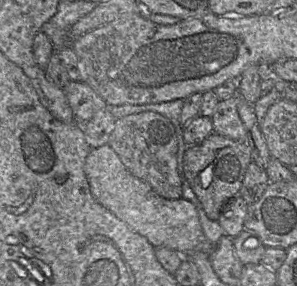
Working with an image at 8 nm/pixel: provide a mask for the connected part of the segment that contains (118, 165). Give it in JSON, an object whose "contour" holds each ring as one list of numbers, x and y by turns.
{"contour":[[109,144,91,148,84,171,97,202,144,236,155,248,165,247,182,256,195,252,213,252,216,245,205,236,196,207,183,198,166,199,156,194,147,183,126,168]]}

